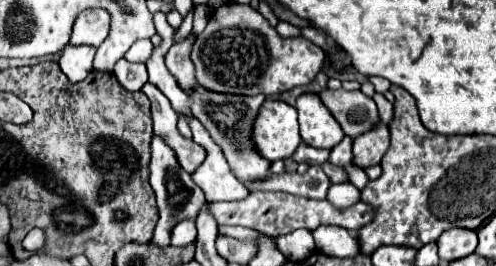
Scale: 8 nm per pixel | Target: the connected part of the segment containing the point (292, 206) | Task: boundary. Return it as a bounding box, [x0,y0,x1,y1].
[207,191,375,237]

